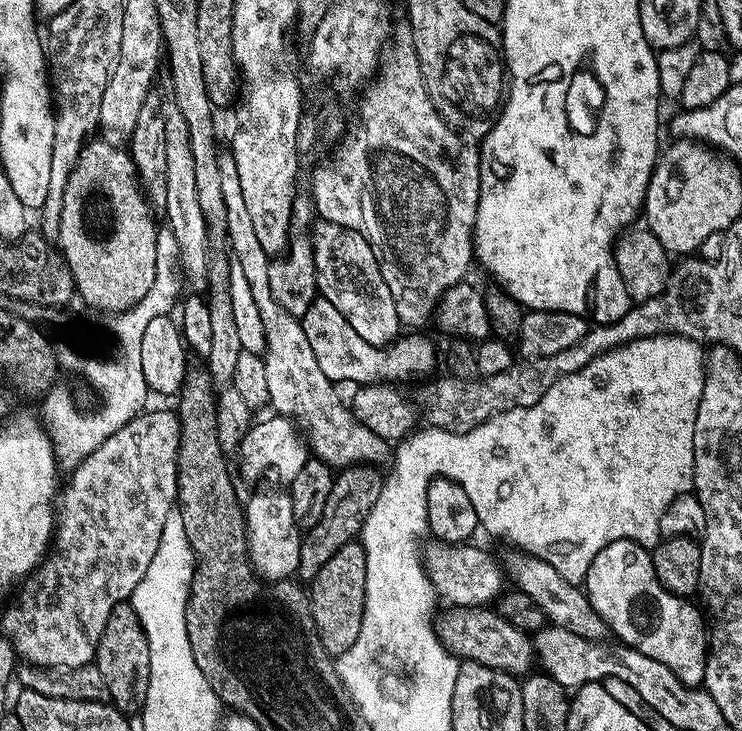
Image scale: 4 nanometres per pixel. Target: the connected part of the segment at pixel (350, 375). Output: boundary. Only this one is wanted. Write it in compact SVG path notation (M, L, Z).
M323 298L313 300L302 318L304 333L322 366L322 374L333 382L353 380L353 385L363 386L369 382L396 382L399 376L408 376L411 372L428 372L438 364L438 348L424 336L401 335L387 346L377 346L361 338L358 330L336 309L331 302Z

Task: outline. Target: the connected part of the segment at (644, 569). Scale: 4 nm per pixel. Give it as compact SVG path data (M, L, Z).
M616 540L616 548L604 549L607 550L608 556L596 557L604 560L608 568L616 568L616 576L612 576L612 572L604 572L604 576L587 576L586 593L589 600L596 600L596 612L610 629L611 635L616 635L621 640L621 645L641 651L642 654L649 655L650 658L657 659L658 662L668 666L683 684L703 685L708 662L710 632L701 609L699 607L696 609L691 599L674 595L662 586L662 582L658 582L654 574L651 551L645 545L636 540Z

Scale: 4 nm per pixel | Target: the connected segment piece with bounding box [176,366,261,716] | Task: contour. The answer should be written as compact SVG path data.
M189 367L184 375L184 386L178 393L178 415L180 417L180 453L176 459L176 494L178 497L178 511L182 514L186 526L186 538L196 556L196 566L192 570L192 585L188 591L188 609L186 610L186 628L190 638L190 646L194 660L198 662L198 670L210 682L210 686L220 697L221 705L230 707L237 713L248 715L256 712L256 704L248 704L248 692L240 688L240 680L232 680L228 672L224 672L224 664L216 660L216 624L226 618L234 610L235 604L248 602L250 598L261 595L258 573L253 565L252 557L248 555L248 525L246 512L242 507L242 500L233 481L234 476L228 473L229 462L219 448L216 433L216 403L212 380L204 368Z

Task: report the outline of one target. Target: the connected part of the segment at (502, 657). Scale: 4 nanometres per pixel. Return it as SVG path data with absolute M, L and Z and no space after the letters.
M448 606L445 609L435 621L436 632L439 633L440 640L452 651L453 656L461 661L477 660L484 666L500 668L517 678L523 677L533 667L531 664L532 660L534 664L534 644L529 633L514 627L499 611L488 606Z

